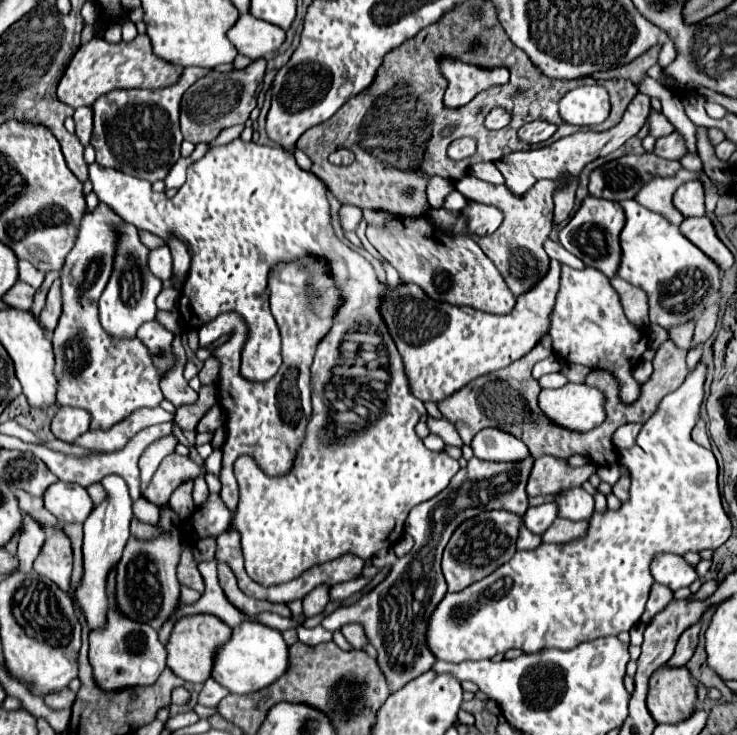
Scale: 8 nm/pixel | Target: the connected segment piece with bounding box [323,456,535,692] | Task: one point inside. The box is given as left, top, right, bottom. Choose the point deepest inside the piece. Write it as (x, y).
(395, 614)

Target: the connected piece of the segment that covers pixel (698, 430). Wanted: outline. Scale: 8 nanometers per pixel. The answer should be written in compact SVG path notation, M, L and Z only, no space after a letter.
M699 420L699 422L695 424L691 436L693 436L693 440L695 440L699 446L711 448L711 442L709 442L709 436L707 436L707 432L705 432L705 422L703 422L703 420Z

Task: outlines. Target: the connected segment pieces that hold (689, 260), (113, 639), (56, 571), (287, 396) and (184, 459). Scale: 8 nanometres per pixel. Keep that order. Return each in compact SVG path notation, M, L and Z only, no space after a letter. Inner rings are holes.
M623 200L625 228L621 230L621 264L617 276L639 286L649 296L649 320L661 328L685 324L699 314L719 292L721 270L699 248L695 248L679 228L665 216L643 208L637 200Z
M115 572L109 576L109 614L107 626L99 632L91 632L89 636L89 662L93 666L93 680L99 684L103 692L119 692L119 688L135 688L135 686L151 686L165 670L165 646L157 640L157 632L149 626L133 622L117 612L115 608ZM135 634L143 634L145 648L141 652L129 650L129 638Z
M47 532L47 540L35 560L33 570L53 580L63 592L69 592L73 568L71 540L63 532Z
M309 256L307 260L291 260L279 262L271 270L271 280L267 280L269 302L273 318L277 318L277 326L281 330L283 344L283 364L279 372L267 382L249 382L241 378L241 350L247 340L247 325L237 313L227 312L211 320L211 324L203 324L199 328L199 348L209 348L217 336L229 334L229 342L217 346L213 350L213 358L219 360L219 380L217 380L217 404L225 412L225 430L227 438L221 448L223 466L219 472L221 480L221 498L229 510L237 506L237 480L233 474L233 462L241 454L249 454L257 460L257 464L269 474L285 474L295 460L297 448L305 438L305 426L311 418L311 362L319 340L331 330L333 318L337 316L341 304L341 292L329 272L329 264L325 260L315 260Z
M169 454L163 458L159 464L151 484L143 492L143 498L147 498L153 504L167 504L169 496L173 494L179 484L187 480L195 480L201 474L201 468L189 458L189 456L179 456L179 454Z

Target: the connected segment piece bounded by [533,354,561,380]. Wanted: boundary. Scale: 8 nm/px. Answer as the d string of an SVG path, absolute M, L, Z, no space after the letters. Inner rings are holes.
M551 354L549 358L545 358L545 360L541 360L541 362L535 364L533 378L539 380L543 374L551 374L551 372L559 372L559 370L561 370L561 362L559 362L559 358L555 354Z

